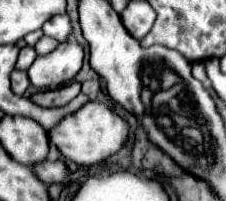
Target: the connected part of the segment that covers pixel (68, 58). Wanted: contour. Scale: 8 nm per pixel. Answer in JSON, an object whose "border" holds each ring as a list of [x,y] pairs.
{"border":[[[66,41],[48,55],[36,57],[28,69],[30,83],[36,89],[56,89],[74,79],[84,61],[84,49],[76,41]]]}

